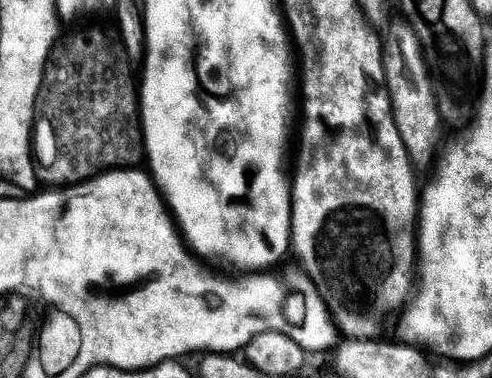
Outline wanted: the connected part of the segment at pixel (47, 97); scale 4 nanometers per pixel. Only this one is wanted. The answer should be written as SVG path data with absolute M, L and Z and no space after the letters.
M85 30L58 41L45 68L41 96L33 131L35 161L42 183L53 188L77 186L110 170L137 168L146 161L145 134L141 130L139 82L133 78L133 66L124 46L116 37L101 30Z

